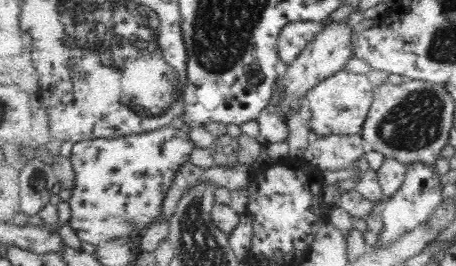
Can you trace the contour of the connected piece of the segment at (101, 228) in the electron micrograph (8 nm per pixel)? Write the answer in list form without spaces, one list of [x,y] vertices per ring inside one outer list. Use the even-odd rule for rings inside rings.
[[[173,126],[124,138],[96,138],[75,142],[69,159],[76,181],[68,200],[71,217],[65,230],[75,233],[81,242],[88,242],[92,246],[100,246],[114,238],[130,238],[134,234],[145,233],[150,224],[159,222],[162,218],[164,196],[170,190],[180,166],[190,160],[190,152],[194,150],[194,146],[188,129]]]

